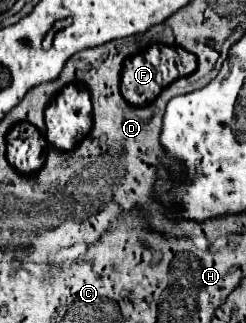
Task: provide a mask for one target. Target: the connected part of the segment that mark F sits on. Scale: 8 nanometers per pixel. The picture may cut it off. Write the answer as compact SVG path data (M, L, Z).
M148 45L140 53L126 57L122 65L122 83L120 91L130 105L144 107L146 101L152 101L162 87L170 85L178 77L186 77L196 69L196 57L176 45Z

